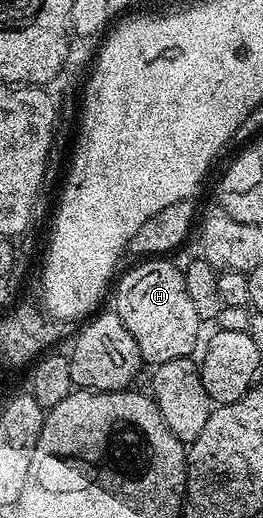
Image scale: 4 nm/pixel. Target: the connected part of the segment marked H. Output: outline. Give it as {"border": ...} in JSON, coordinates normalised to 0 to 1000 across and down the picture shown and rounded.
{"border":[[[551,500],[510,519],[490,519],[441,544],[445,550],[445,591],[437,602],[445,614],[498,639],[498,654],[513,654],[513,670],[529,670],[529,685],[555,707],[593,708],[635,701],[650,693],[684,689],[734,689],[734,672],[749,666],[749,649],[772,635],[772,624],[757,608],[741,608],[741,591],[726,587],[726,575],[711,571],[711,546],[700,525],[669,519],[643,500]]]}

